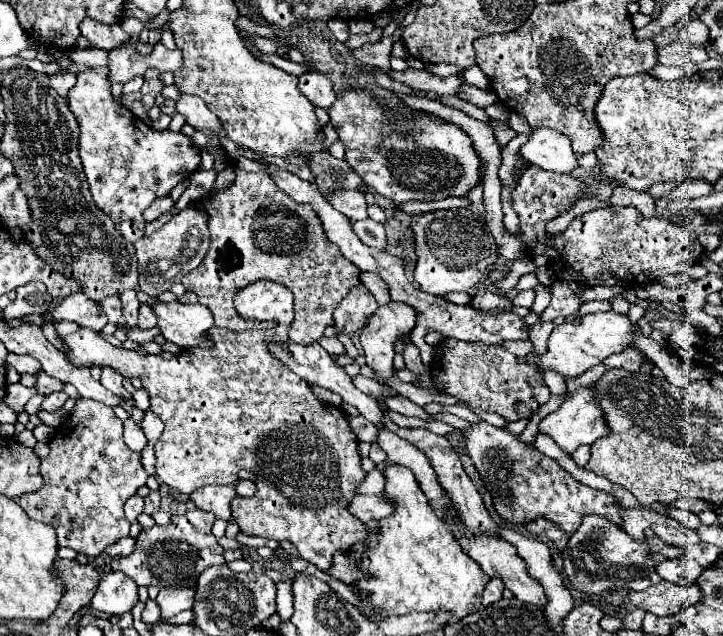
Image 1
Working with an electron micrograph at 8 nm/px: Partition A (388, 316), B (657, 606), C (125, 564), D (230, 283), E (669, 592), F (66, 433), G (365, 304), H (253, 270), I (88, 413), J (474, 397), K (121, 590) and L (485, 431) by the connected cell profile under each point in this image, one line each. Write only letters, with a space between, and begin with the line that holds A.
A
B E
C
D H
F I
G
J
K
L

